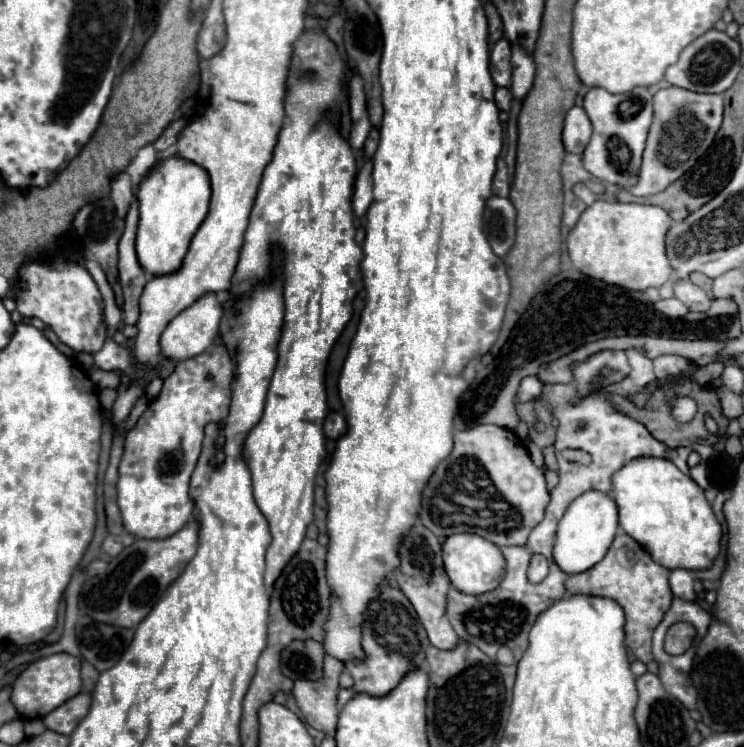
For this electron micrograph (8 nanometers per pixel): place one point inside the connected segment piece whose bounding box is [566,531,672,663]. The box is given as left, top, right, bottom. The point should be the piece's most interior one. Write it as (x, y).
(627, 574)

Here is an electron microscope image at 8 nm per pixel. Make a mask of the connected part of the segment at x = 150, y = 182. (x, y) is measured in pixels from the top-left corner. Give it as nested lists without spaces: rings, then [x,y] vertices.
[[[178,157],[160,159],[138,187],[140,223],[136,237],[138,261],[150,275],[168,275],[182,267],[190,241],[208,213],[210,181],[202,167]]]

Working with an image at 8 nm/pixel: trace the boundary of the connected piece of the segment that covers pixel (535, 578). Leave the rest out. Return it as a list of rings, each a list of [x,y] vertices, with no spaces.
[[[534,555],[532,563],[530,563],[530,569],[528,569],[528,581],[530,583],[540,583],[548,575],[548,565],[550,565],[550,561],[546,557]]]

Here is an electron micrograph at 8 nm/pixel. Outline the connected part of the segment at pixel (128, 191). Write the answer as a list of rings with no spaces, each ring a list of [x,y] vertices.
[[[120,173],[112,179],[112,201],[116,205],[116,213],[124,219],[126,217],[126,211],[134,199],[134,189],[132,189],[132,181],[128,177],[128,173]]]

